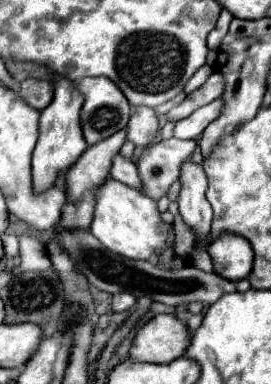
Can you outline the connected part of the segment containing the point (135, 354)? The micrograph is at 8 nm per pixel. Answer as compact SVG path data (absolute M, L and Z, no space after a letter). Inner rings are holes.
M157 314L135 336L131 346L131 358L141 362L165 364L173 358L181 358L189 346L191 334L187 324L175 314Z

